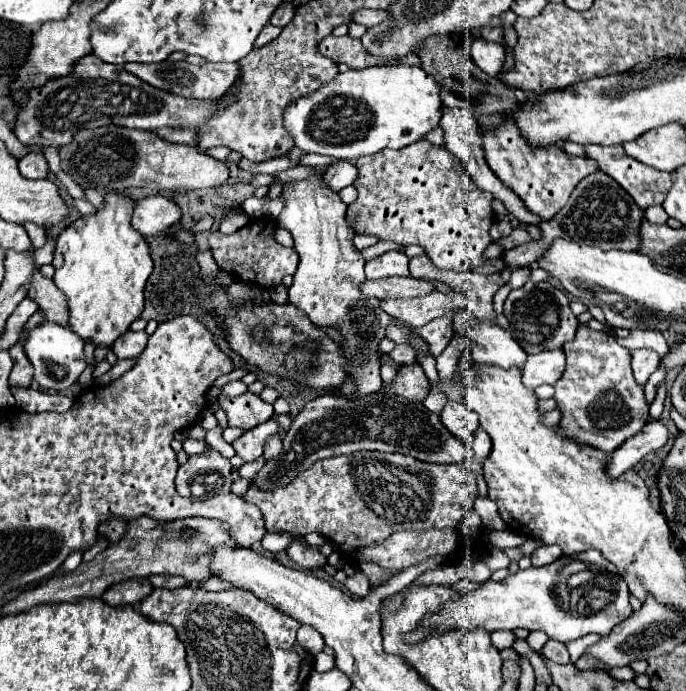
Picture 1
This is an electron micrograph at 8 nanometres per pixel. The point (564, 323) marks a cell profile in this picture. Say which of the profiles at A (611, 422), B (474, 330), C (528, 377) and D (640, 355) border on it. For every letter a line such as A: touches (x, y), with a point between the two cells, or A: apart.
A: touches (573, 337)
B: touches (517, 341)
C: touches (544, 350)
D: apart

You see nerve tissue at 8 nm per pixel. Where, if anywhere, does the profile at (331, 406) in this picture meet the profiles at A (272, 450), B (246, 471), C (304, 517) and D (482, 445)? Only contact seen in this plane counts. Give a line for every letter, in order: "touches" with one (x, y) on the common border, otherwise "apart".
A: touches (279, 453)
B: touches (258, 470)
C: touches (356, 452)
D: touches (471, 452)

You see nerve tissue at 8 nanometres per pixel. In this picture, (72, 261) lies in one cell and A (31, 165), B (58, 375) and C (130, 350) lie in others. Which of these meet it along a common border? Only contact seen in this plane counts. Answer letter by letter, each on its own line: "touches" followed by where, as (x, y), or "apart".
A: apart
B: touches (76, 333)
C: touches (118, 338)

